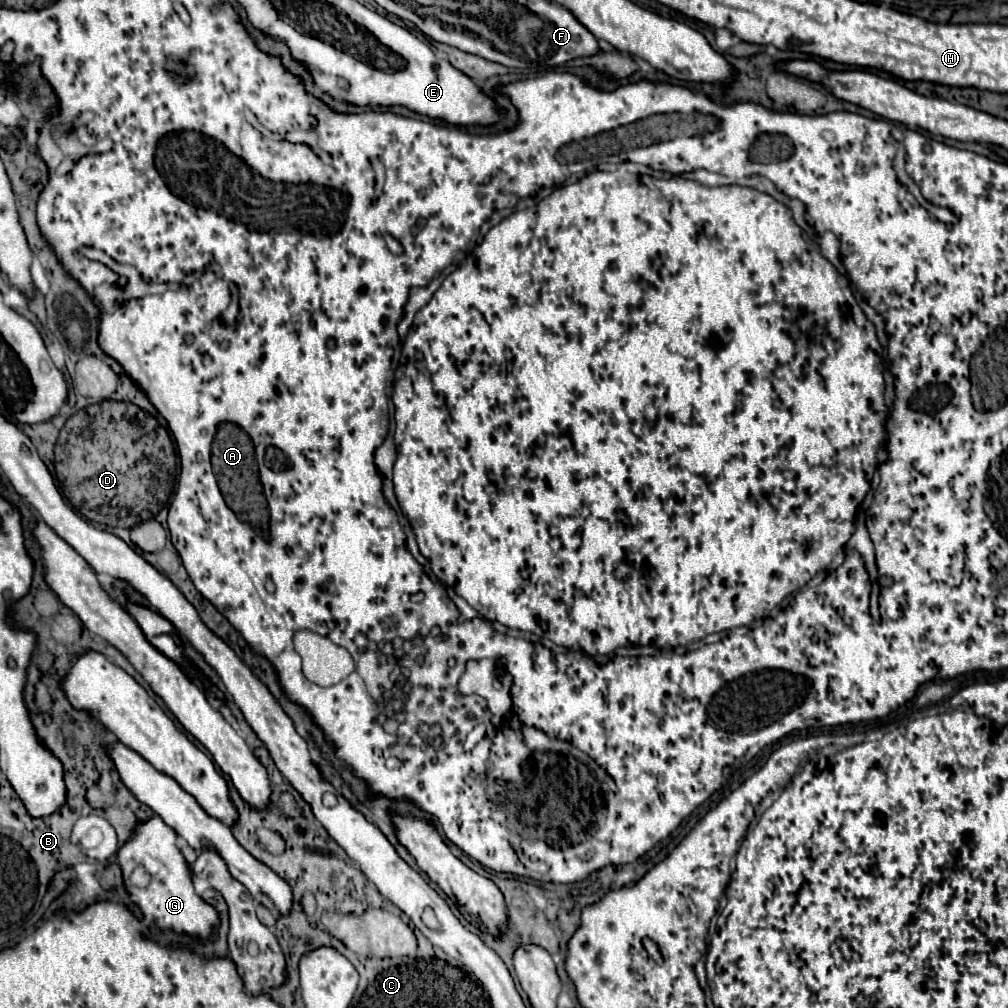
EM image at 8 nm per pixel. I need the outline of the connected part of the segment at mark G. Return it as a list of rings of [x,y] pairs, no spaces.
[[[150,816],[144,820],[136,820],[132,826],[132,834],[126,844],[118,850],[118,862],[124,872],[124,882],[136,868],[144,868],[150,874],[150,884],[146,888],[128,886],[132,900],[140,906],[144,918],[158,928],[172,928],[176,932],[186,932],[190,936],[200,936],[206,940],[214,926],[218,924],[218,914],[212,906],[200,900],[194,894],[194,886],[190,880],[190,868],[176,846],[176,832],[162,822],[160,816]]]

